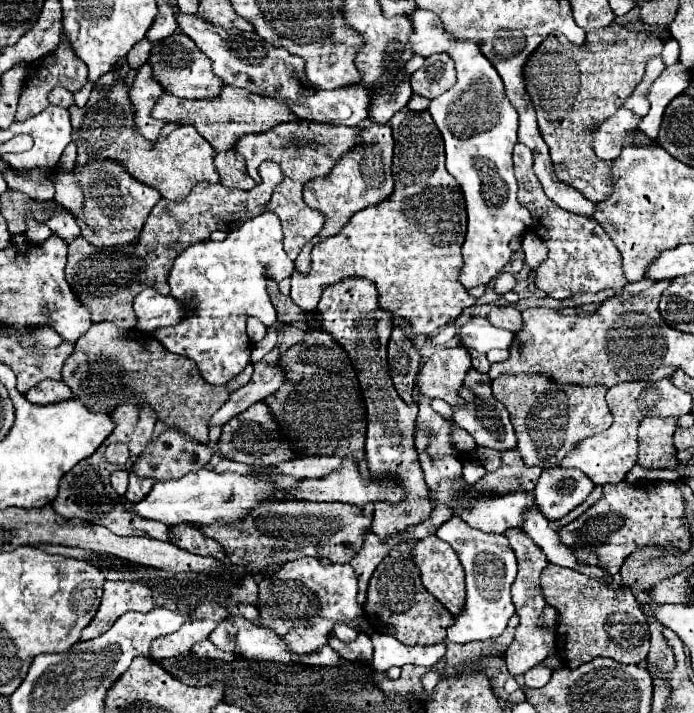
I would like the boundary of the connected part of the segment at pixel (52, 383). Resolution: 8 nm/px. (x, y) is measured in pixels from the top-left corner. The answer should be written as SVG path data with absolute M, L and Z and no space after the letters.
M43 380L39 382L35 388L31 388L25 398L33 404L53 404L53 402L63 402L69 400L71 388L65 382L57 382L57 380Z

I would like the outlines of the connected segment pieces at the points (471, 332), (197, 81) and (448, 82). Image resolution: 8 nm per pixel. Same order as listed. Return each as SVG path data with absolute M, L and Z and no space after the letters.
M471 318L459 330L457 336L459 336L459 346L477 352L489 352L493 348L509 348L513 342L511 332L491 326L485 318Z
M175 32L173 36L153 44L149 54L149 66L153 68L153 76L161 82L163 90L179 98L211 98L217 96L223 88L223 80L219 80L219 76L215 76L211 70L211 60L195 46L189 36L181 32Z
M433 54L411 76L411 88L423 98L437 98L455 84L455 64L447 54Z

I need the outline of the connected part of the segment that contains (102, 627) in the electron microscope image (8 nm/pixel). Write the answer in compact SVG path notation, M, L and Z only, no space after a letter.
M105 580L101 606L93 618L93 622L83 630L81 640L91 640L107 632L111 624L125 612L151 612L151 590L141 586L139 582L113 582Z

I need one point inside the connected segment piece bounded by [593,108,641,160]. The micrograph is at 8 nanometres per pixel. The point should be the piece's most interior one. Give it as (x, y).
(608, 138)

